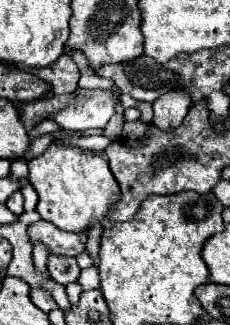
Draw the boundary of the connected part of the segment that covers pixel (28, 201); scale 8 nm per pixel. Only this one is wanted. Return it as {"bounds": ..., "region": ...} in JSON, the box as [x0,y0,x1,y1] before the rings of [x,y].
{"bounds":[20,184,38,211],"region":[[[28,184],[25,186],[25,188],[21,188],[20,190],[24,197],[24,211],[35,210],[38,202],[38,195],[34,188],[31,186],[31,184]]]}

